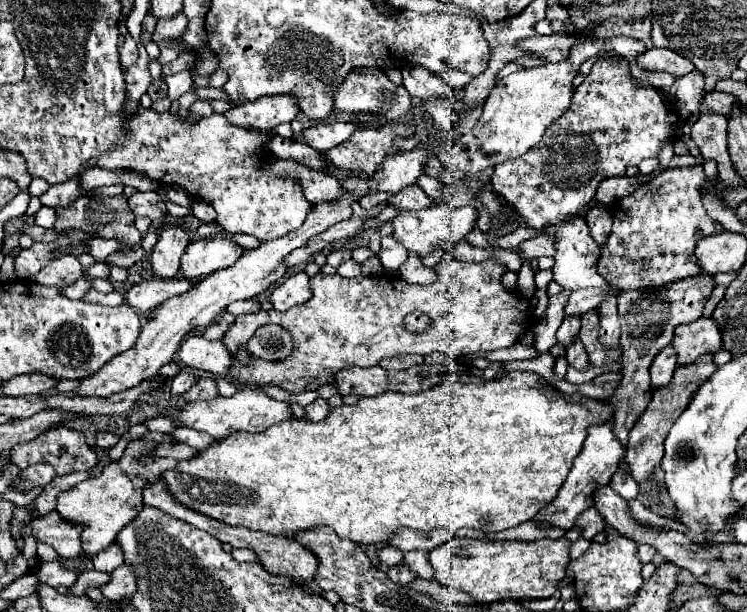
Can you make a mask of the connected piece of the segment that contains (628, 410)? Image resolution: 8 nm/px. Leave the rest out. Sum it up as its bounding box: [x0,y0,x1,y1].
[611,273,715,447]

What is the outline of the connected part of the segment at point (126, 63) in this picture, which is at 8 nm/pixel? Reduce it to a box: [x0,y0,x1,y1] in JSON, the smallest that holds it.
[119,35,137,67]

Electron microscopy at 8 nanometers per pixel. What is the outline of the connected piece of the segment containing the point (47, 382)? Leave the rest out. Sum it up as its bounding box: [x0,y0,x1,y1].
[1,373,57,395]

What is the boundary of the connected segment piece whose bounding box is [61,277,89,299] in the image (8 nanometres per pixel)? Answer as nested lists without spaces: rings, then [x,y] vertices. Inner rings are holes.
[[[81,277],[77,283],[73,283],[73,287],[65,287],[61,293],[69,299],[81,299],[85,293],[89,291],[89,283],[87,277]]]

